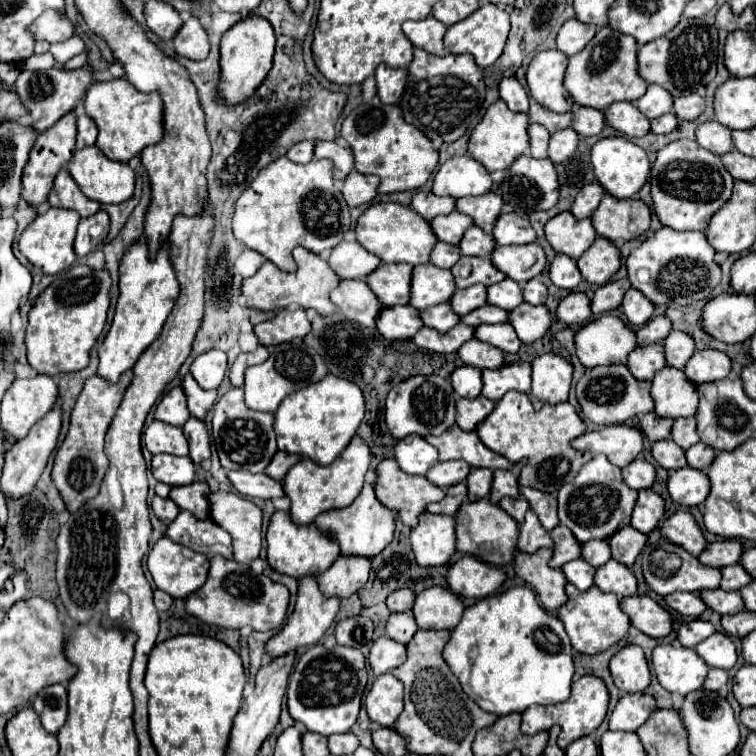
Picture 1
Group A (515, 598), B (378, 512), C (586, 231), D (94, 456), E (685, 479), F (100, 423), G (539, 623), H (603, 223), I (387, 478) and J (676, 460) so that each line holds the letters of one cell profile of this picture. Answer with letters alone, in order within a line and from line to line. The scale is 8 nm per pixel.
A G
B
C
D F
E
H
I
J

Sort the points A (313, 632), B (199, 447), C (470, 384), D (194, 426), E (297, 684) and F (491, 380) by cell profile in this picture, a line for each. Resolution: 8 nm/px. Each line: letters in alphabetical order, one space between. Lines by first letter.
A
B D
C
E
F

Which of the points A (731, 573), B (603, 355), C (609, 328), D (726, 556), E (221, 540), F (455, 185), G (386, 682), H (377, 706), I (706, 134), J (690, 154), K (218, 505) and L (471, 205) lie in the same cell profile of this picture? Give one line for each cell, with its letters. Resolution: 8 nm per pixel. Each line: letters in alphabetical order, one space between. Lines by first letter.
A
B C
D
E
F
G H
I
J
K
L

